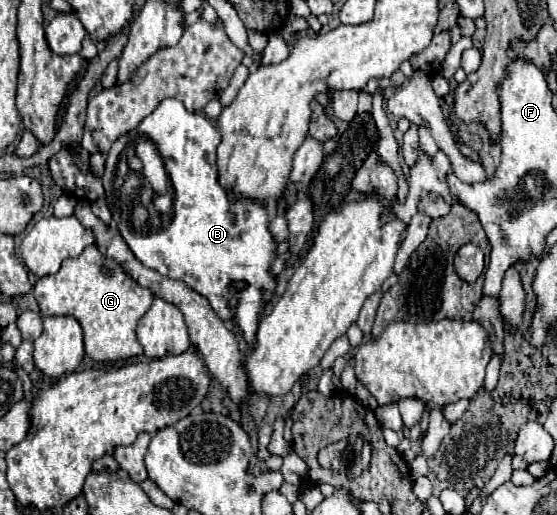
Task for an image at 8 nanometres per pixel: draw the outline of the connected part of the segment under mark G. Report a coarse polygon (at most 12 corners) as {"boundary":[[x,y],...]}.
{"boundary":[[97,247],[35,283],[41,315],[71,315],[93,361],[143,355],[153,303]]}

